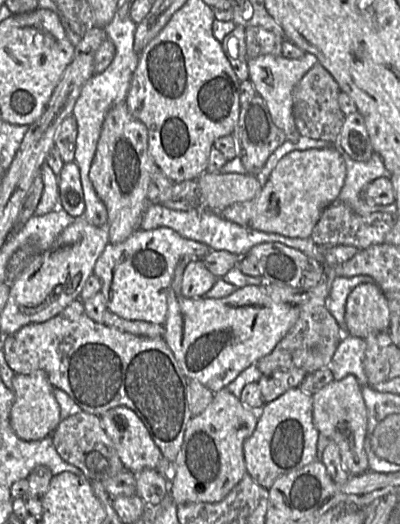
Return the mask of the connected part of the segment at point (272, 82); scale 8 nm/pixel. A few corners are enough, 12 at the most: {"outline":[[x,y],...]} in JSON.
{"outline":[[264,55],[248,59],[249,81],[288,141],[301,136],[293,91],[318,63]]}

